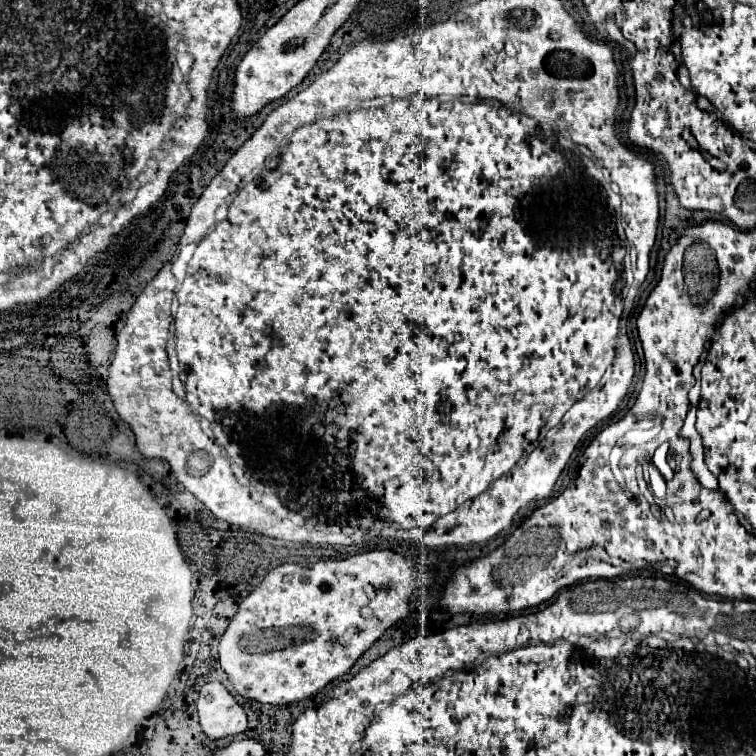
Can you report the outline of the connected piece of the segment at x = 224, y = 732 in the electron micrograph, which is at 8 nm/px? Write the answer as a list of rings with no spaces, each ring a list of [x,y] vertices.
[[[208,682],[198,698],[200,728],[210,740],[220,740],[246,732],[246,712],[234,696],[220,684]]]

